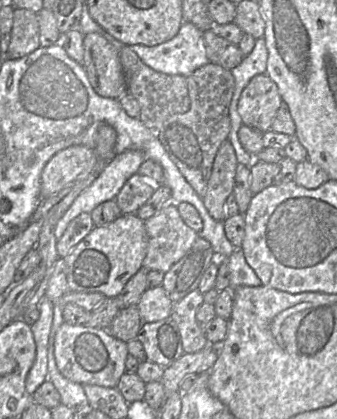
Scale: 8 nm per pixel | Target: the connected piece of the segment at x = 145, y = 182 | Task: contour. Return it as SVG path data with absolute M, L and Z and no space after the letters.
M135 173L128 178L115 200L123 214L135 213L160 185L151 177Z

